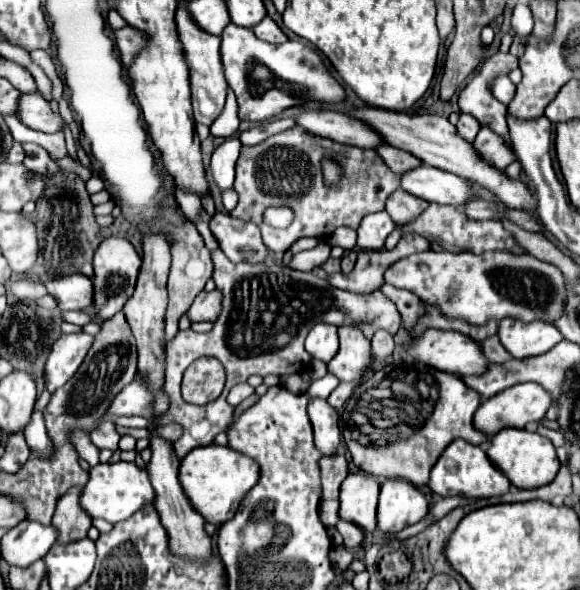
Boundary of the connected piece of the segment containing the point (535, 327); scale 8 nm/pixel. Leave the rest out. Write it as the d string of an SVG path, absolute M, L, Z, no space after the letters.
M503 318L499 322L499 340L515 358L531 358L549 352L563 340L555 324L545 320L523 322L515 318Z

